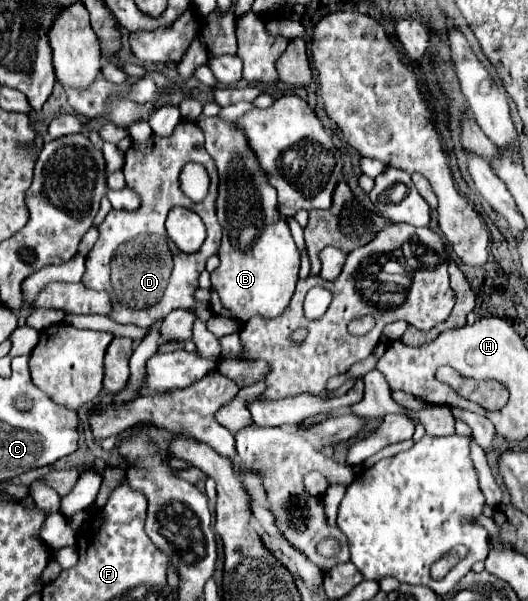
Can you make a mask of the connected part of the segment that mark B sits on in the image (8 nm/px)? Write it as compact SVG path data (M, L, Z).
M199 117L195 121L205 133L205 149L217 163L217 171L221 177L219 183L219 201L217 201L217 217L223 227L223 241L219 247L219 267L211 271L211 311L213 315L237 319L241 323L259 315L265 319L279 317L295 291L295 283L299 279L299 249L289 233L287 223L277 211L277 193L267 185L267 177L255 165L255 155L247 149L247 141L235 125L221 121L219 117Z

